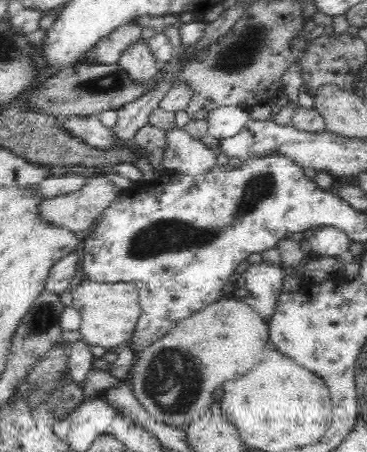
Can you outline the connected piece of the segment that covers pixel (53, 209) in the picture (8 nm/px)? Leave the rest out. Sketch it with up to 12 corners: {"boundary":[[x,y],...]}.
{"boundary":[[107,178],[45,198],[45,223],[83,232],[120,195]]}

